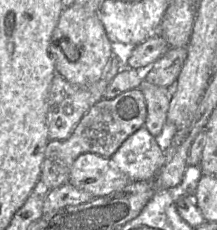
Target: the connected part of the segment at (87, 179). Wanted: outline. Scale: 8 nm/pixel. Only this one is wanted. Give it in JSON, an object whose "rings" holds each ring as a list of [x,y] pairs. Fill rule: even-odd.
{"rings":[[[84,153],[74,161],[68,183],[97,198],[124,189],[130,180],[113,165],[110,158]]]}

